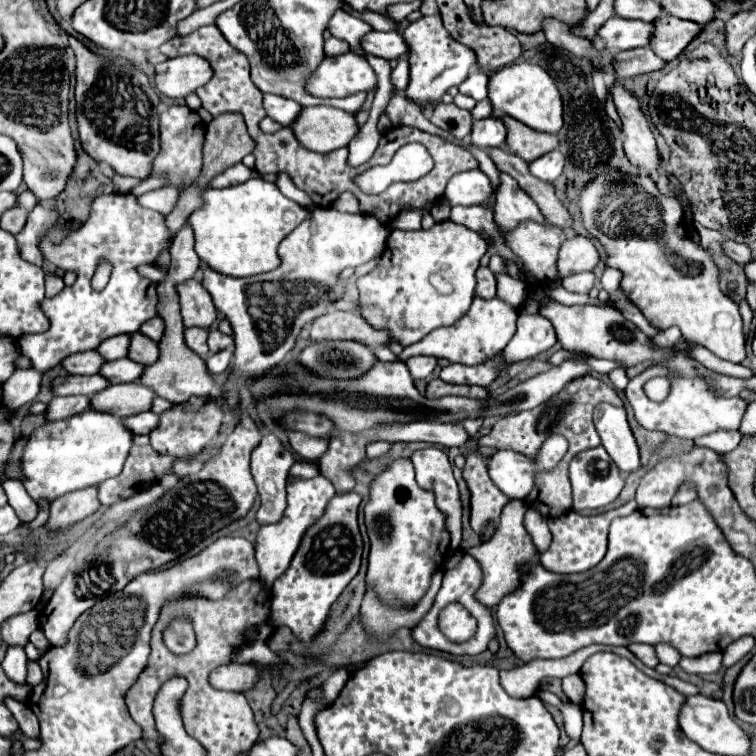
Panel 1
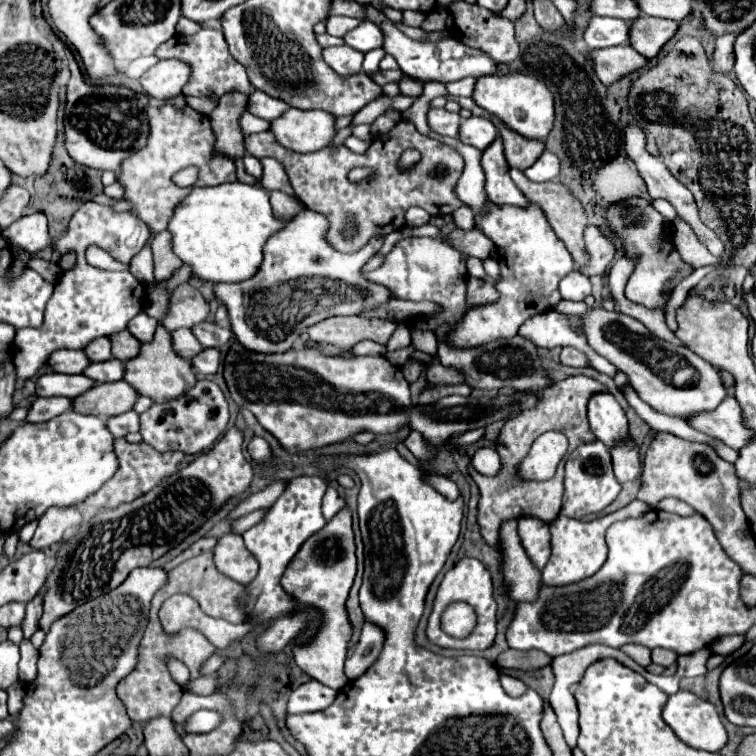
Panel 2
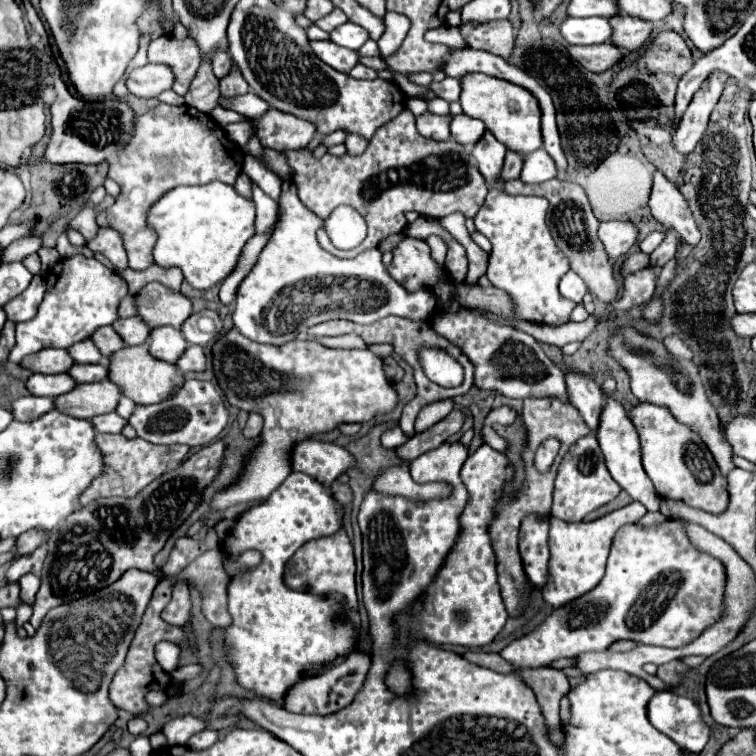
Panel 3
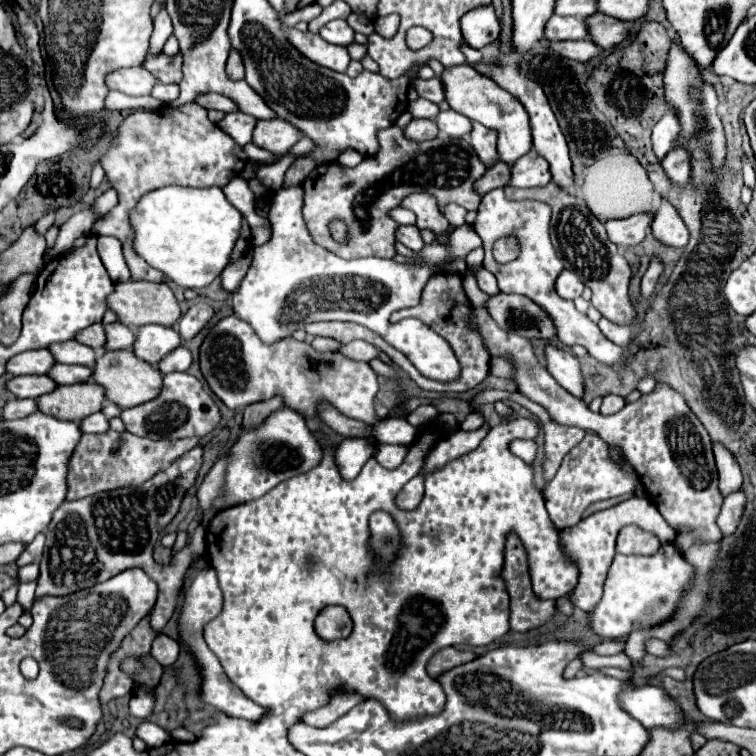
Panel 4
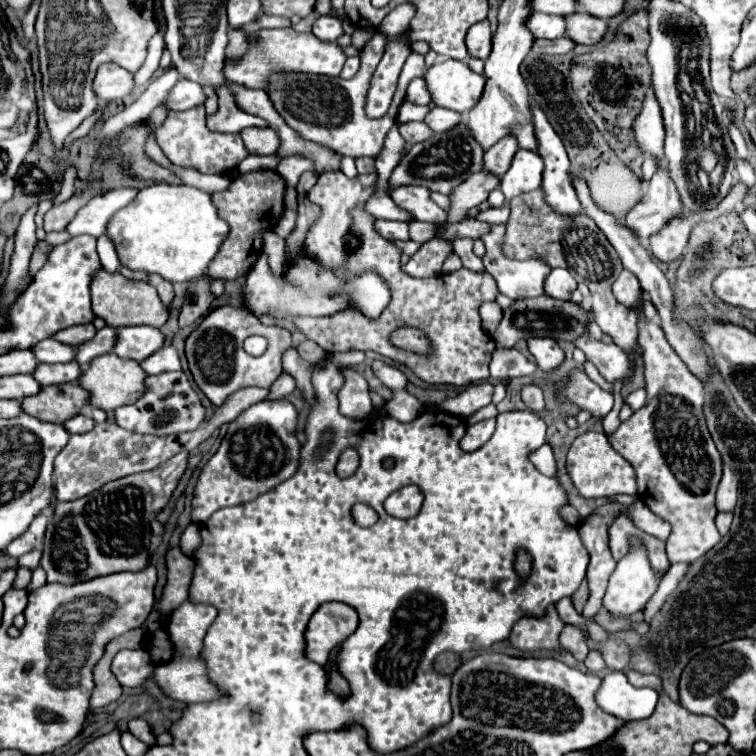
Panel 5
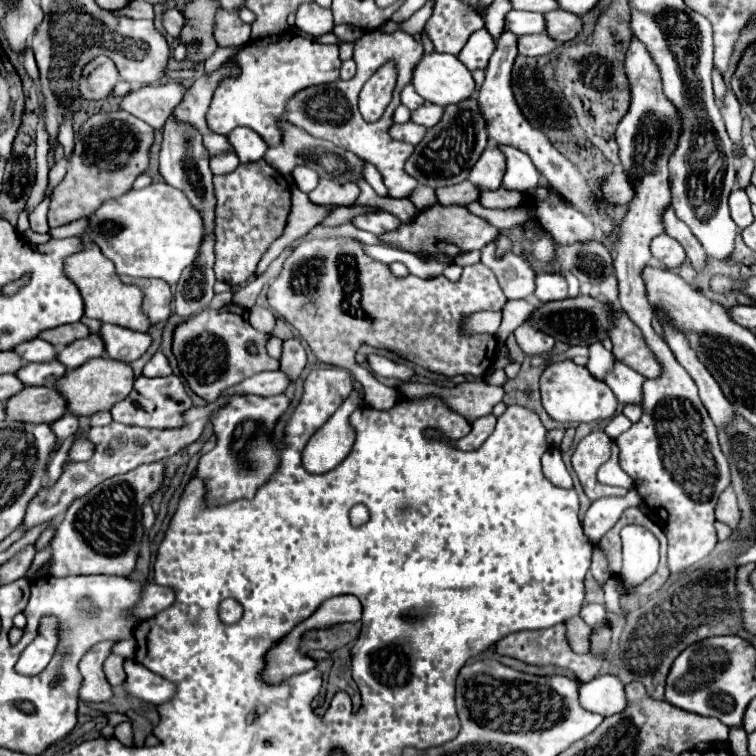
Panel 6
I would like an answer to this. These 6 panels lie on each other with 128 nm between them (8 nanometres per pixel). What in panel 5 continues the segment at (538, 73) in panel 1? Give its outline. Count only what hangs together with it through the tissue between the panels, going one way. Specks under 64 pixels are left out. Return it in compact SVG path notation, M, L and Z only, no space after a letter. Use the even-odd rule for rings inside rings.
M442 60L424 74L432 102L454 112L466 112L476 106L482 96L484 78L468 68L466 62ZM503 138L490 149L484 152L483 162L484 172L492 172L492 176L502 176L508 168L510 168L510 162L512 162L512 156L516 154L518 146L516 146L516 140L514 138Z

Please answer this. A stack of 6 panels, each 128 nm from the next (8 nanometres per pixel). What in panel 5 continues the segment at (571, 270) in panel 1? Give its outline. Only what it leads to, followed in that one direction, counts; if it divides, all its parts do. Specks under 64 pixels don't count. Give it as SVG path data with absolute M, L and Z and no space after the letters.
M662 166L648 182L644 198L636 204L636 208L632 208L632 212L628 212L624 224L646 240L660 232L660 228L676 216L684 216L684 208L680 204L678 190L668 176L668 168Z

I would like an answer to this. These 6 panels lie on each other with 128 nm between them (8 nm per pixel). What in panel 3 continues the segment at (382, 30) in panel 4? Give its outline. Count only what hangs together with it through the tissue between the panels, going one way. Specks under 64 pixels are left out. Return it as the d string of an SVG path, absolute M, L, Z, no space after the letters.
M387 12L384 15L384 24L386 24L386 30L384 30L382 38L378 40L378 46L380 46L382 56L390 56L402 44L404 36L406 36L406 32L410 28L410 22L402 14Z

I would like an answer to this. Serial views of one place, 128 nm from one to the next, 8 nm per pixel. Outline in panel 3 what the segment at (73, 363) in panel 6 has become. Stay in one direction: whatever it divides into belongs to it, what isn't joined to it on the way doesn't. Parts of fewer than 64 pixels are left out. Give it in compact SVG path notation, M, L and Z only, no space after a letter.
M126 318L126 320L116 320L112 324L112 328L116 328L116 332L120 332L120 338L124 338L126 346L138 346L144 344L148 338L150 328L138 318Z

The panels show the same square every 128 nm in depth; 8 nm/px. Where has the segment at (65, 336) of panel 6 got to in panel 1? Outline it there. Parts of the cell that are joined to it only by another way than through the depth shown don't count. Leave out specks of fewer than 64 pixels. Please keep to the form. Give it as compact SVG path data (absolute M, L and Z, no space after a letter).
M140 332L132 334L132 344L128 348L128 358L140 364L152 364L158 358L158 344L150 338L146 338Z

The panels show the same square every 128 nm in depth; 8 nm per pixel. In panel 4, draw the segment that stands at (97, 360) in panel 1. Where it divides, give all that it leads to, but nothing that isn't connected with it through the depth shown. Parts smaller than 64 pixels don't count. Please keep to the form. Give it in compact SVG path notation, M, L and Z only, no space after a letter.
M28 350L12 356L8 364L22 364L22 366L6 366L6 372L12 376L20 374L46 374L54 364L54 358L48 350Z

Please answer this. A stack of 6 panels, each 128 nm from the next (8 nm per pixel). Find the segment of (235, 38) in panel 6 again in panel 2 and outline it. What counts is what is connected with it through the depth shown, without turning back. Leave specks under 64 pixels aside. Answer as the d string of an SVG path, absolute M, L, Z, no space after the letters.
M228 92L220 98L218 108L210 114L212 130L216 134L216 152L232 158L240 158L246 154L244 150L244 138L238 126L240 114L246 110L244 92Z

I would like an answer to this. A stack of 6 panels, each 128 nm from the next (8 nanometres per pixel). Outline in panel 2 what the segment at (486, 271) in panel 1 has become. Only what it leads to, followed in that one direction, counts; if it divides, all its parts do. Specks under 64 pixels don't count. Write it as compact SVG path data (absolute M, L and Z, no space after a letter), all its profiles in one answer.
M468 278L468 288L466 288L466 302L470 306L476 304L488 304L488 302L496 302L500 298L498 290L494 288L494 284L490 280L478 280L478 278Z

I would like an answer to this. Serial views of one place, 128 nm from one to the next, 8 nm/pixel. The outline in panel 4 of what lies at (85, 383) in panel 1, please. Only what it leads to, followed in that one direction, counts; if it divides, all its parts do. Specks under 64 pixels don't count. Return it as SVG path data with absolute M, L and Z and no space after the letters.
M14 376L6 382L6 390L16 398L38 398L56 388L48 376Z

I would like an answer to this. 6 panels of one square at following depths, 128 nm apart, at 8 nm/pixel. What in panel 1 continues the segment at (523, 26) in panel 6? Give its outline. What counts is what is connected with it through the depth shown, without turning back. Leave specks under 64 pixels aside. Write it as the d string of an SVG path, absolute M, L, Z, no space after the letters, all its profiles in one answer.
M612 16L598 30L598 38L606 42L608 50L630 50L638 46L648 46L652 34L652 24L642 20L626 20L620 16Z

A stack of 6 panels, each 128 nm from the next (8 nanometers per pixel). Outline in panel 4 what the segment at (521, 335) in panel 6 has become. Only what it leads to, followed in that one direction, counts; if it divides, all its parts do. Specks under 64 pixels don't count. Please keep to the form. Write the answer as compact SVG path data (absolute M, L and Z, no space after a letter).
M550 342L544 348L544 356L546 356L546 368L552 374L552 378L560 386L564 386L568 392L582 398L582 394L584 394L584 378L580 374L578 358L572 356L570 352L564 352L564 350L556 348Z

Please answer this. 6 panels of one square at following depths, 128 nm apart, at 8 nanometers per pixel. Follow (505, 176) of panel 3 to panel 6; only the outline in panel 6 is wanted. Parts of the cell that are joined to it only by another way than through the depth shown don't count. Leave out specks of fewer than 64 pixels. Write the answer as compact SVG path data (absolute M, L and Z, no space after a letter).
M468 180L454 184L454 186L444 186L436 190L436 198L440 204L450 206L450 204L460 204L466 206L472 200L478 200L478 188L472 186Z

